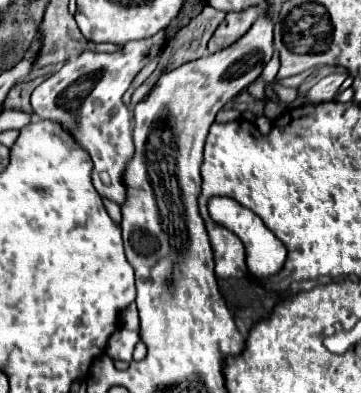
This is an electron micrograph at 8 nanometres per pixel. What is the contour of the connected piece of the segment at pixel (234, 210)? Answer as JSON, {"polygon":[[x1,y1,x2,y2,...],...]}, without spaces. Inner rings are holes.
{"polygon":[[213,196,213,198,209,198,207,208,209,208,209,216,211,216,219,226,231,230,237,238,241,238,241,242,243,246,245,246,247,268,254,278,265,280,265,278,277,274,277,272,283,268,285,258,287,258,287,250,285,250,283,242,279,242,279,240,275,238,275,234,271,234,271,232,263,226,261,218,259,218,255,212,251,212,251,210,245,208,245,206,241,206,237,200,233,200,233,198,229,198,229,196]]}

